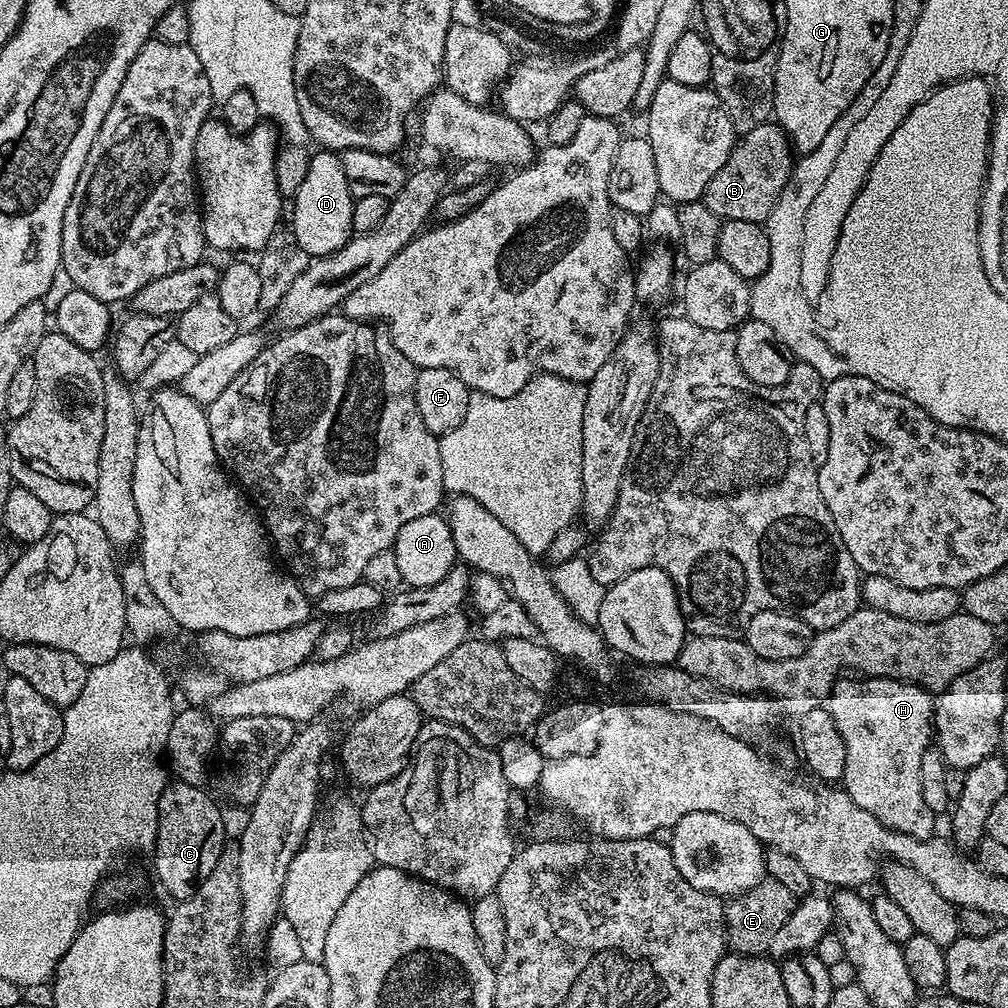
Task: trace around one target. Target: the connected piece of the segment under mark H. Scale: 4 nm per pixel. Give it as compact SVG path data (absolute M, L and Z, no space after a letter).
M844 674L832 687L826 707L846 742L844 791L887 828L919 840L929 839L938 816L922 798L920 771L922 754L934 740L933 693L909 680Z

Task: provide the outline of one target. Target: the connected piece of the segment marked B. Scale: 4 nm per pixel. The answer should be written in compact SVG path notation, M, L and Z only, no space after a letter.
M769 122L754 126L754 130L743 133L733 143L726 166L710 178L702 202L714 210L721 221L737 220L763 225L770 210L774 210L774 202L778 202L778 194L782 194L782 186L786 186L790 178L793 163L794 149L779 124Z

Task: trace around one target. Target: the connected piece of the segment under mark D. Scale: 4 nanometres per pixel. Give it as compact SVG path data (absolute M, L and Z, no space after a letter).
M320 150L310 162L306 178L297 194L291 197L292 204L292 236L291 239L310 258L334 254L346 242L352 239L352 202L353 194L346 182L346 174L342 174L342 166L337 153L331 150Z

